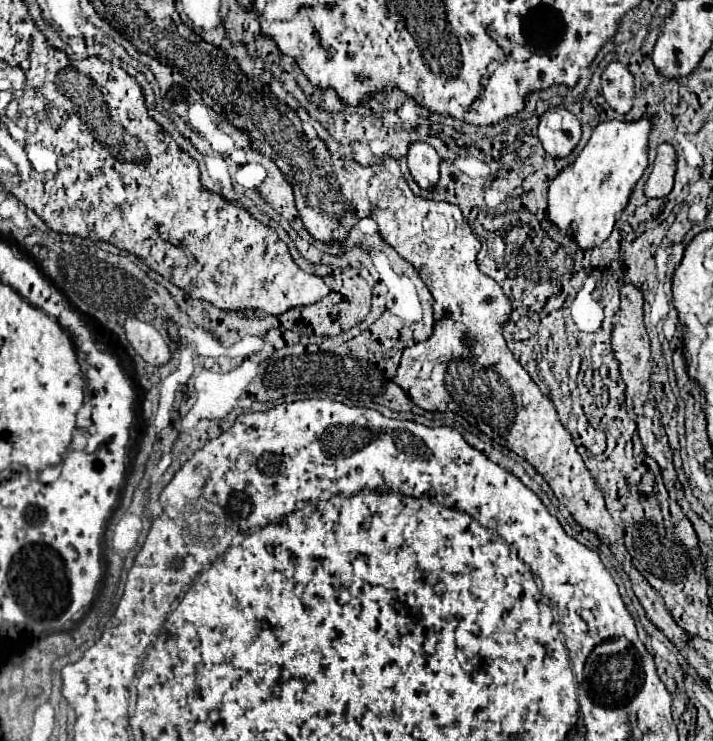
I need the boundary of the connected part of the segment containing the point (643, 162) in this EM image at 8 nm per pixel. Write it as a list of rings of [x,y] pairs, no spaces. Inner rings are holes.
[[[648,115],[634,123],[604,121],[594,129],[590,141],[580,151],[576,161],[570,167],[566,167],[564,171],[560,171],[560,175],[552,181],[552,185],[548,189],[548,219],[564,235],[572,237],[580,249],[584,249],[584,251],[592,249],[610,237],[616,219],[628,205],[628,197],[648,165],[648,135],[650,135],[650,117]]]

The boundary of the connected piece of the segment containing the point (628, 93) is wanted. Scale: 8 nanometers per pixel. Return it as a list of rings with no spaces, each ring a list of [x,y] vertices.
[[[612,61],[606,71],[602,73],[602,93],[608,101],[608,105],[620,113],[626,115],[632,109],[634,99],[634,77],[632,73],[618,61]]]

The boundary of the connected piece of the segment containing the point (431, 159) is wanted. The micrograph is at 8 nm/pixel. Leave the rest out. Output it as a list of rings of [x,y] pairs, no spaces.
[[[412,143],[408,149],[408,169],[420,189],[430,189],[440,179],[440,157],[428,143]]]

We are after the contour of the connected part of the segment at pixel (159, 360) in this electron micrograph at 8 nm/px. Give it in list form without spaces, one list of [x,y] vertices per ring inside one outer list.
[[[126,319],[124,333],[134,351],[150,365],[164,365],[170,359],[168,341],[150,325],[140,319]]]

